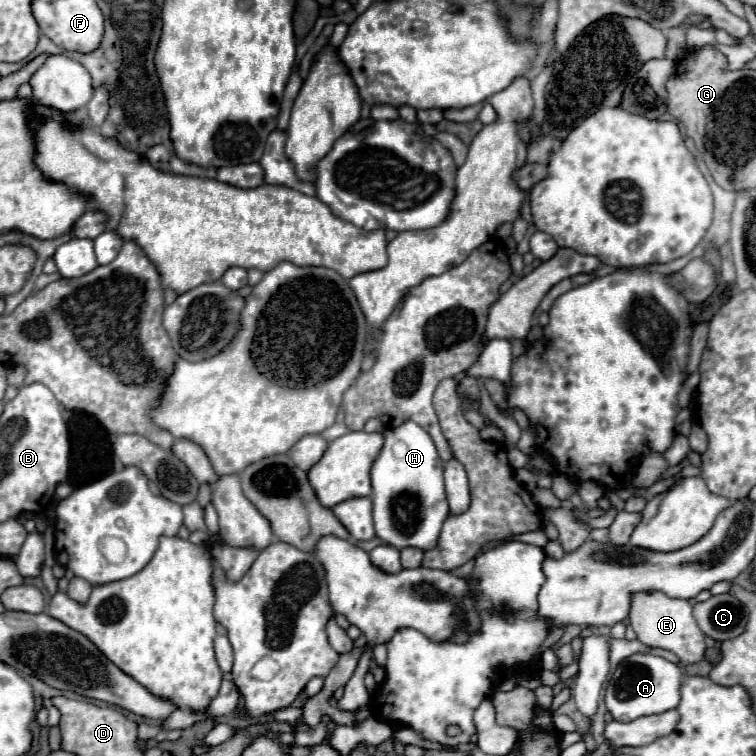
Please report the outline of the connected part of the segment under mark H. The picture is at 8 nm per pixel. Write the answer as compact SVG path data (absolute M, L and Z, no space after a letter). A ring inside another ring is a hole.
M414 421L384 431L384 447L372 465L372 505L376 535L396 547L418 547L422 551L436 545L444 519L450 515L444 493L444 463L430 435Z

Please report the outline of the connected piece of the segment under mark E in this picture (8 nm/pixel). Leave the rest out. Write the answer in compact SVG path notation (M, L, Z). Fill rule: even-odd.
M662 591L634 593L630 599L628 619L638 635L638 641L646 643L648 647L662 647L674 651L680 657L680 665L690 665L704 659L704 633L696 625L696 619L692 617L692 607L686 599L674 599Z

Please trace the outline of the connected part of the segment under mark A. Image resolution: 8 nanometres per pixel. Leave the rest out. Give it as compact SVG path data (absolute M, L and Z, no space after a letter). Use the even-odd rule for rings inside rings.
M634 653L624 659L614 671L608 687L604 703L616 721L628 723L644 715L660 715L668 709L678 707L680 703L680 687L682 687L682 667L652 655L652 653Z

